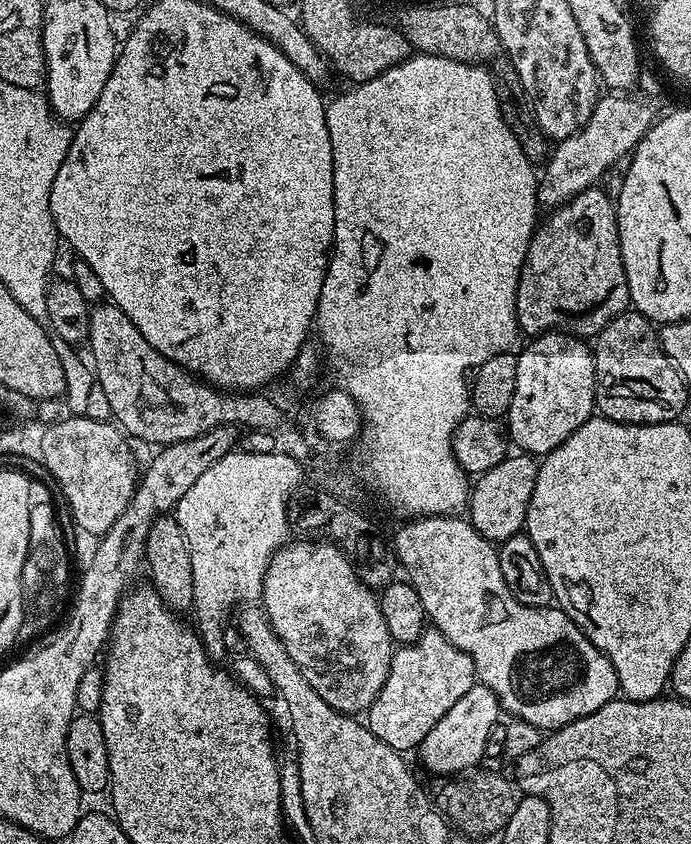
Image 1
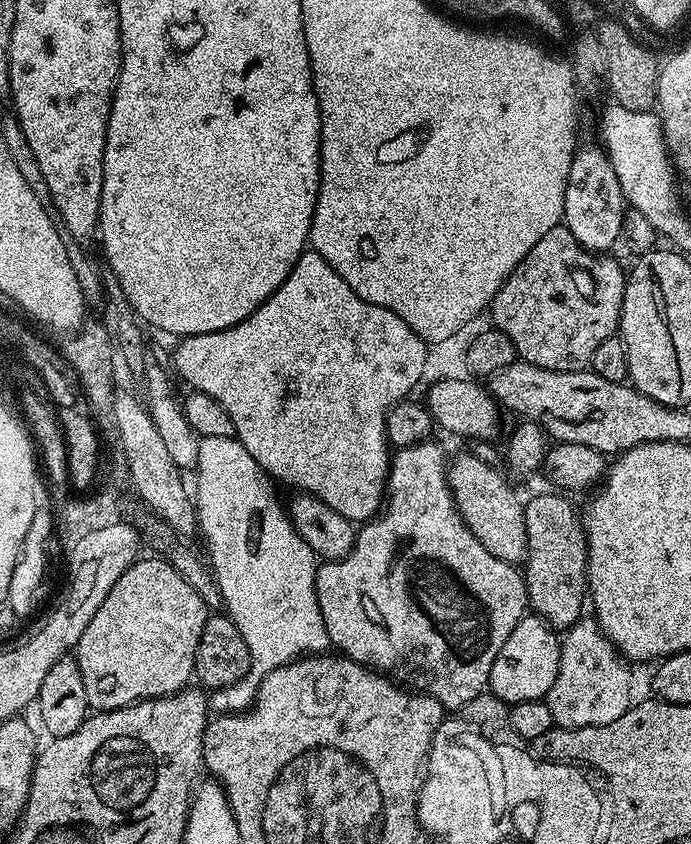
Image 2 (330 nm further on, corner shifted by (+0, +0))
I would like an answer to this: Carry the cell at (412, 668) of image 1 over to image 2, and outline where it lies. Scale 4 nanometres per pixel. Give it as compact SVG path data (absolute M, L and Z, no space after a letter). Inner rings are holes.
M425 442L399 449L391 457L388 465L386 503L377 515L357 531L356 541L348 556L340 560L329 560L317 567L316 597L318 610L322 610L322 622L326 626L326 634L333 649L339 650L349 660L358 662L365 668L373 669L401 685L411 686L423 695L434 697L445 710L452 710L452 708L460 710L464 704L487 689L490 666L494 666L494 658L498 658L498 650L502 650L502 642L510 638L510 630L514 630L514 626L518 626L518 622L529 611L528 591L524 585L521 569L515 564L508 564L490 554L482 542L468 529L448 488L449 457L444 457L443 450L432 443Z

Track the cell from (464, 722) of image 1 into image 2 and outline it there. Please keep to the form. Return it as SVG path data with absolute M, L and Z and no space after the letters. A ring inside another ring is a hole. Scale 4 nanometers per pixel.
M524 615L518 626L510 630L510 638L502 642L502 650L498 650L498 658L494 658L494 666L490 666L487 691L509 706L518 702L544 700L550 686L554 686L554 678L558 678L560 642L561 637L539 616Z

